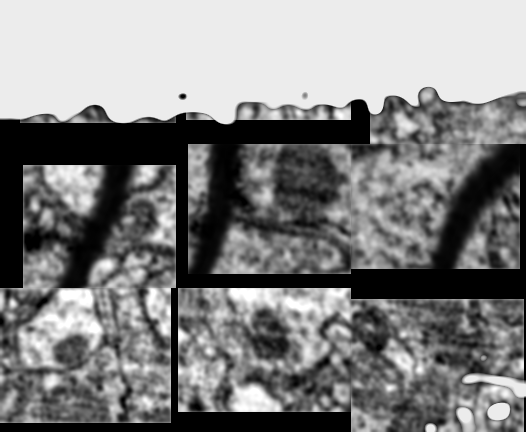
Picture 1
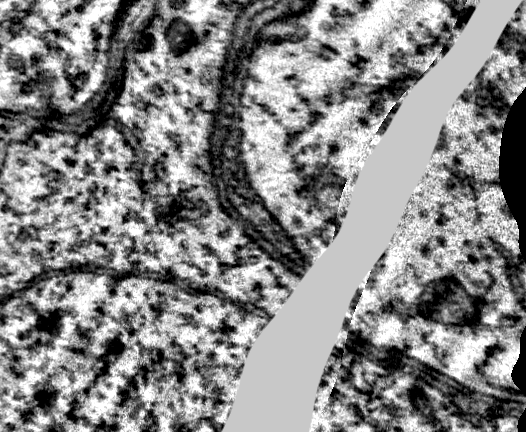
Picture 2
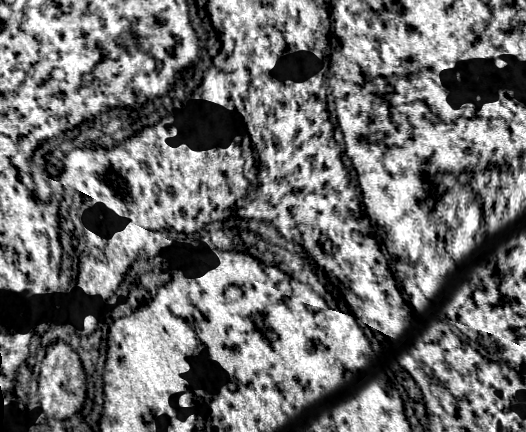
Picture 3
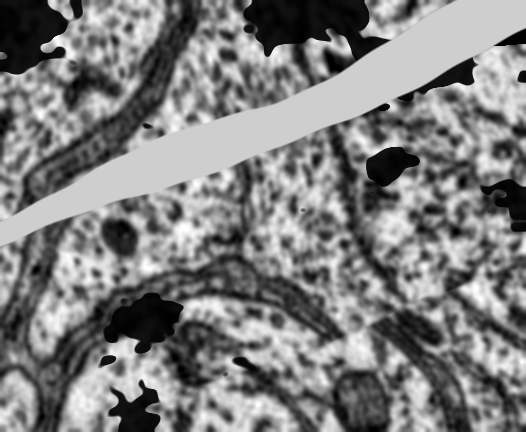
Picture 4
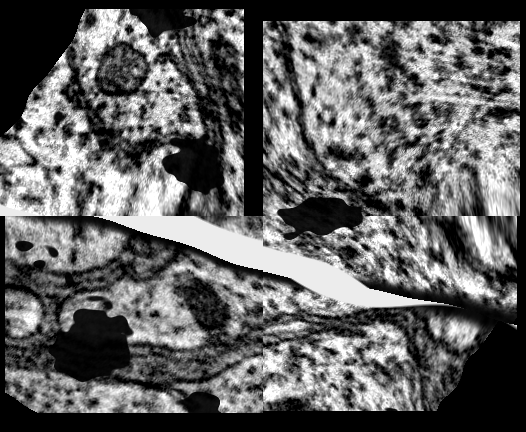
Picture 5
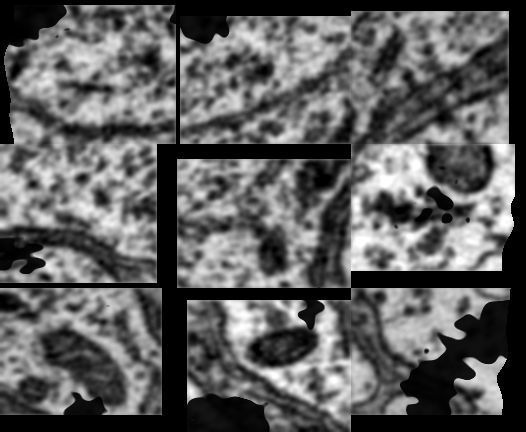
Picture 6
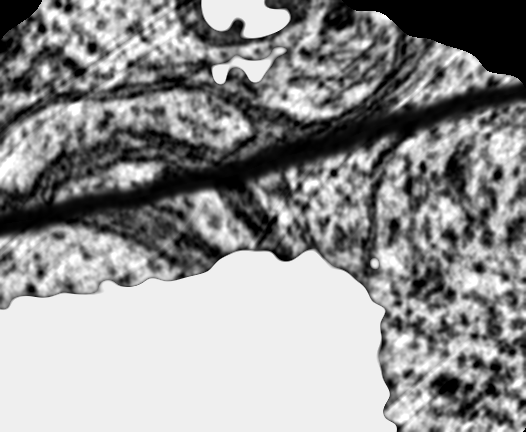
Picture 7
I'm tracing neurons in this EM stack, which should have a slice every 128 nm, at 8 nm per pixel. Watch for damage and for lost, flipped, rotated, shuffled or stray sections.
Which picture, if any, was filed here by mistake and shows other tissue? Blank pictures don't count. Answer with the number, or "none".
1

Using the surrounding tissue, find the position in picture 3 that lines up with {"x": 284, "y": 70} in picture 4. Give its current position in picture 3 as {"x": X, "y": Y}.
{"x": 307, "y": 97}

